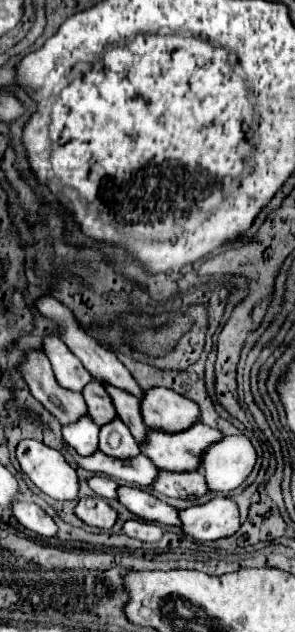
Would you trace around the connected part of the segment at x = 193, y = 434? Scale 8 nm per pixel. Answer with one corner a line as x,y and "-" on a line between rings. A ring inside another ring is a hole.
202,422
194,424
186,432
178,432
178,436
166,436
166,432
150,432
150,440
142,454
150,456
150,460
168,472
192,472
198,470
204,450
222,440
224,434
216,428
210,428

